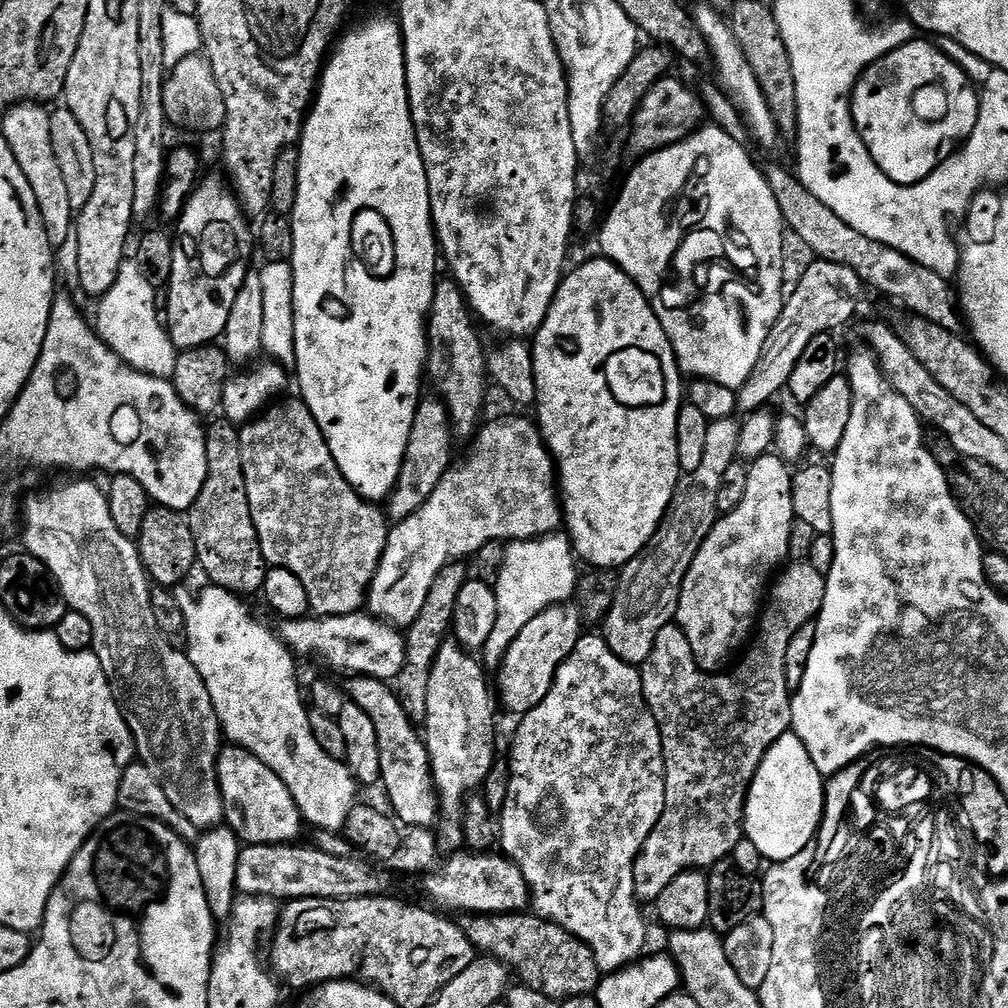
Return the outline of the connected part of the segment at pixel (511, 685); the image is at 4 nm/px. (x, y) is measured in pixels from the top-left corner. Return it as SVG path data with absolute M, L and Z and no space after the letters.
M564 603L551 604L549 608L542 609L537 616L530 618L530 622L526 622L526 626L522 626L518 638L514 638L514 642L508 647L508 653L499 665L500 692L498 688L498 696L502 704L502 699L504 699L505 706L512 712L517 712L517 714L529 712L534 706L538 706L538 702L542 702L542 698L546 698L546 694L551 690L552 684L556 680L558 670L564 664L564 659L572 653L574 646L581 638L582 612L575 603Z

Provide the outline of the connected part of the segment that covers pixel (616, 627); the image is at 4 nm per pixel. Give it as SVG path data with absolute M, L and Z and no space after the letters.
M735 415L724 416L709 423L706 436L706 454L693 472L685 472L674 490L674 498L647 546L625 564L619 573L618 594L614 594L614 606L606 617L606 639L623 660L640 666L654 650L662 626L676 619L682 582L694 562L694 554L706 542L706 534L716 525L721 515L720 491L724 488L724 475L732 463L737 463L737 450L741 421Z

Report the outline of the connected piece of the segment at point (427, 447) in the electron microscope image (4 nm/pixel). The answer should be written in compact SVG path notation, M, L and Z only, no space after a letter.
M421 399L418 410L414 414L414 426L410 426L410 438L406 446L406 454L402 462L402 470L387 497L386 512L393 521L399 522L414 514L434 494L434 486L442 482L444 475L454 463L452 457L452 432L448 409L439 399Z

